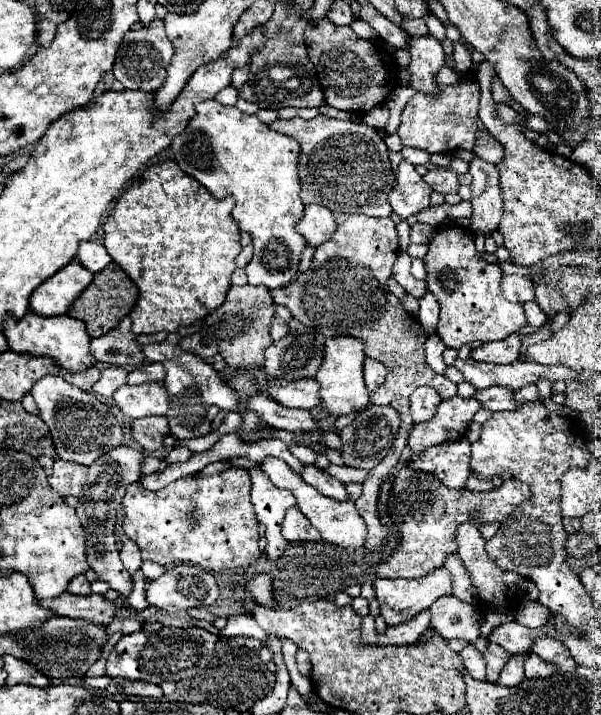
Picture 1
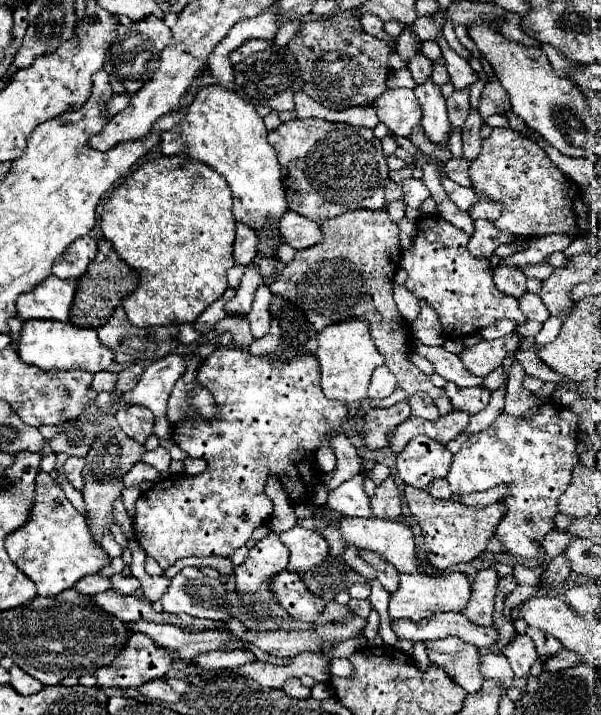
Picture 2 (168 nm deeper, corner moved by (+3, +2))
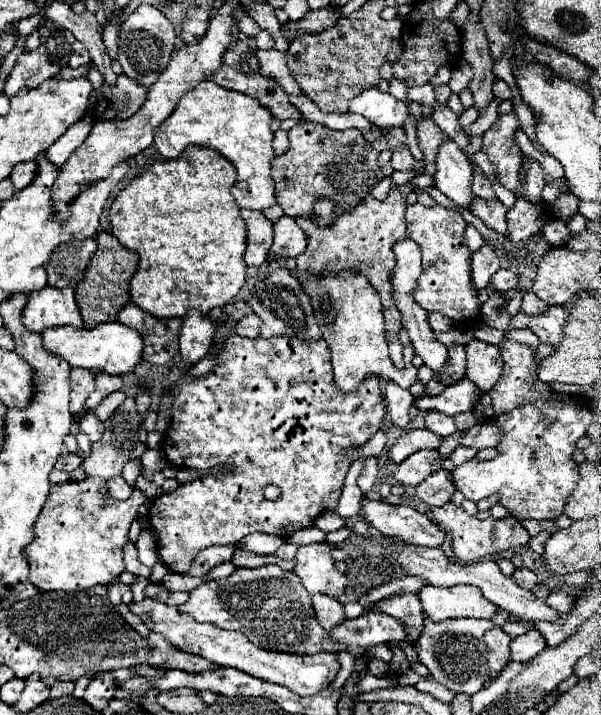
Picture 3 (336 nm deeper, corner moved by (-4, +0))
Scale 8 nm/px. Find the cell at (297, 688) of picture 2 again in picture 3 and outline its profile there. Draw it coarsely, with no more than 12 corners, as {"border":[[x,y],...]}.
{"border":[[152,598],[130,604],[176,648],[298,696],[326,690],[336,654],[270,652]]}

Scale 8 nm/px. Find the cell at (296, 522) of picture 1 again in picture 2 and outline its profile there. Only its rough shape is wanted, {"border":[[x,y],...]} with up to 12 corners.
{"border":[[303,526],[281,532],[291,572],[329,554],[327,540]]}

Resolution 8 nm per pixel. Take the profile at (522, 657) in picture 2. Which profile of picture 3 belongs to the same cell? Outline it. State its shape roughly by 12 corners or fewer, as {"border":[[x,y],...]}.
{"border":[[538,630],[512,638],[510,658],[528,662],[546,648]]}

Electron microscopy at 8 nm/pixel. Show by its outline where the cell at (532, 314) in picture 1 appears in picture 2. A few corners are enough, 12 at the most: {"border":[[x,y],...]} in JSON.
{"border":[[523,294],[519,308],[529,320],[545,322],[549,310],[537,294]]}

